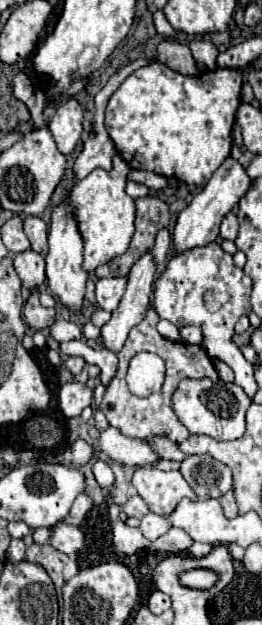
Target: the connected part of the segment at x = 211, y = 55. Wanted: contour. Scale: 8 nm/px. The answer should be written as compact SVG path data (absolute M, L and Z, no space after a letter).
M194 38L190 40L190 50L192 50L192 56L198 60L198 62L204 62L208 66L208 70L214 70L216 68L216 58L218 58L218 48L212 44L212 42L206 42L202 38Z

